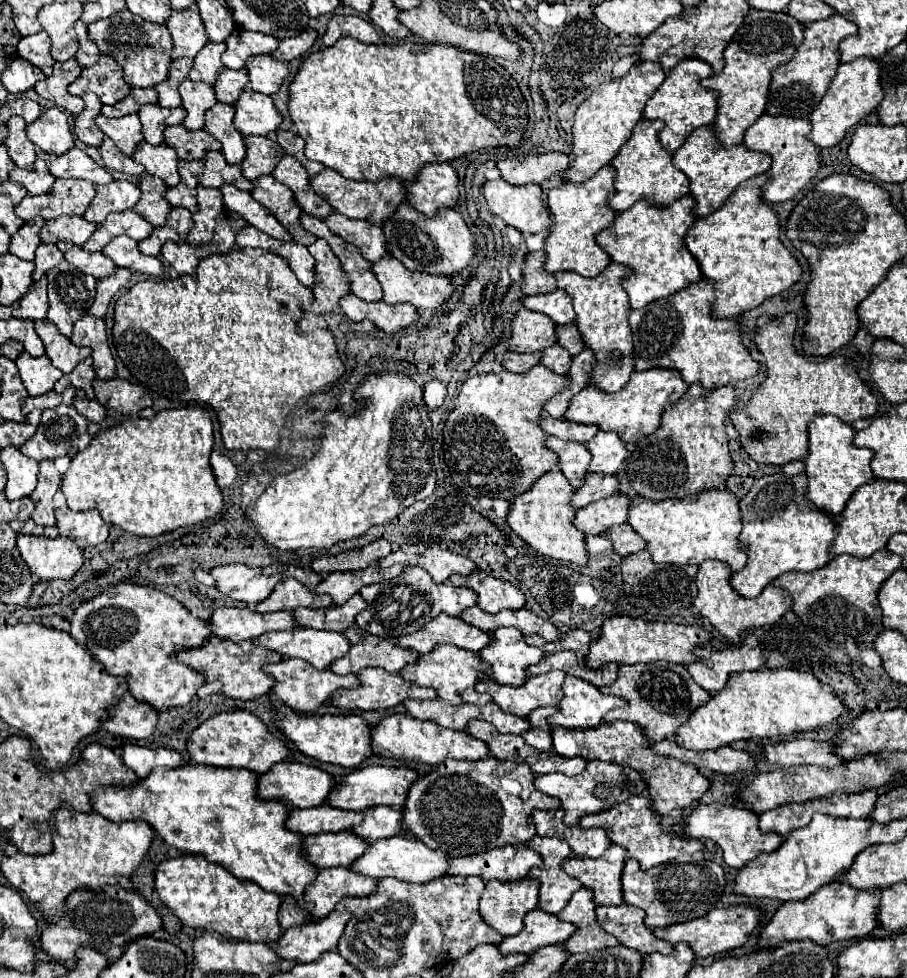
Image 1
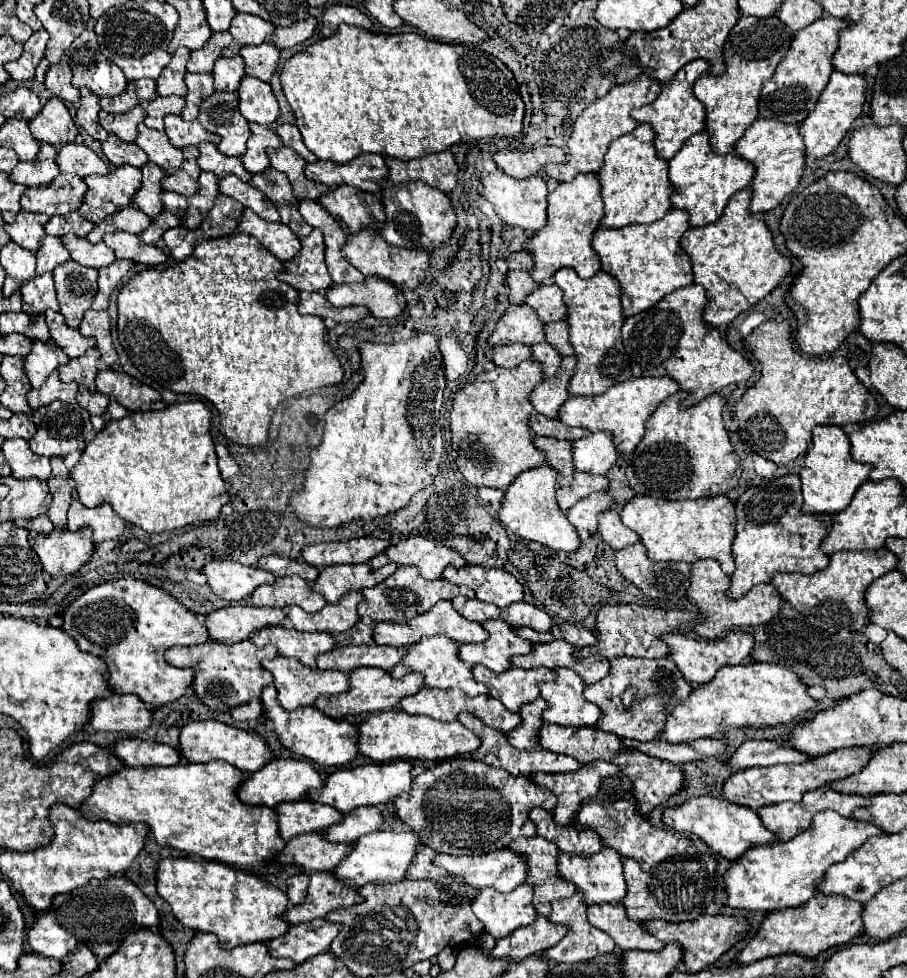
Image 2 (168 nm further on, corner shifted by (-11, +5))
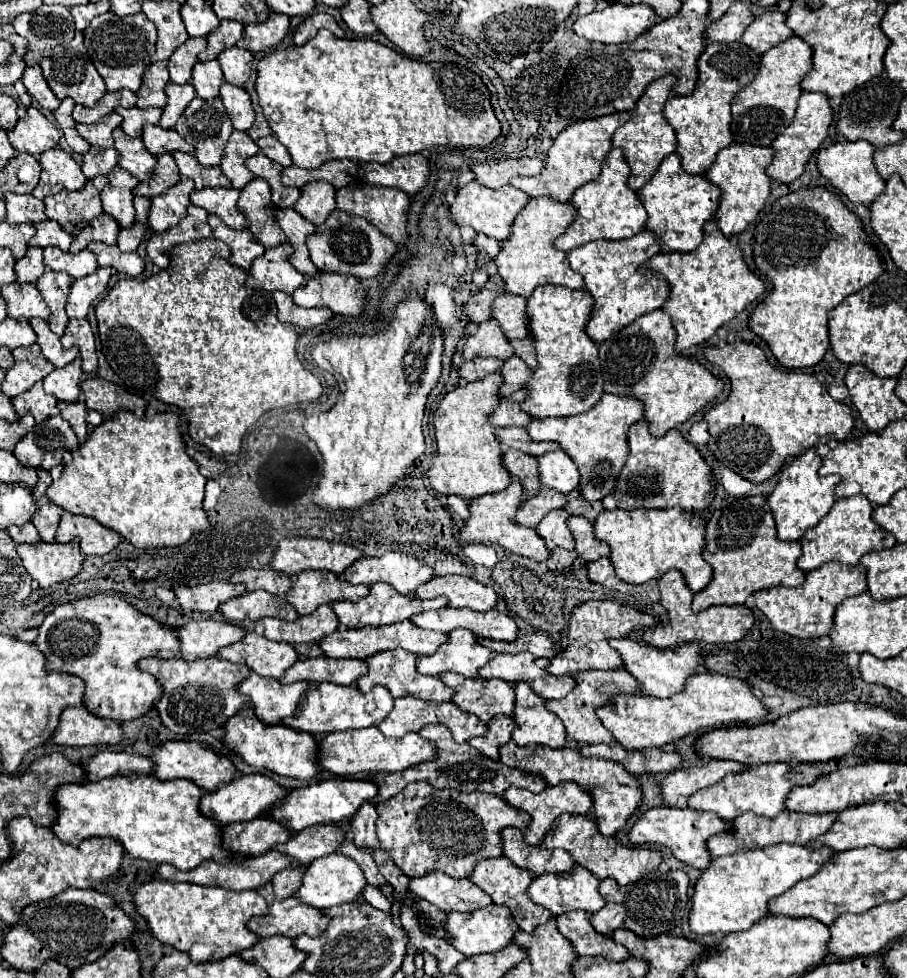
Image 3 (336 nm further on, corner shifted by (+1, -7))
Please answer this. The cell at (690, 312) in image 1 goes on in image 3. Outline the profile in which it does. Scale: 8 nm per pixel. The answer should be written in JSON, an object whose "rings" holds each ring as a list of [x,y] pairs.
{"rings":[[[656,310],[634,320],[598,346],[604,370],[604,392],[640,400],[644,404],[642,420],[656,438],[678,424],[684,424],[724,390],[724,382],[720,378],[712,376],[702,364],[678,354],[674,350],[674,340],[676,330],[668,314],[664,310]]]}

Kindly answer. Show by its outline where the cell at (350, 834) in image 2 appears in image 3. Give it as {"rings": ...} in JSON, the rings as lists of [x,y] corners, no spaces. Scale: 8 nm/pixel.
{"rings":[[[316,824],[292,834],[286,844],[278,844],[274,850],[292,854],[292,858],[298,858],[298,862],[304,862],[304,866],[308,866],[312,860],[336,852],[342,838],[344,832],[340,828],[330,824]]]}

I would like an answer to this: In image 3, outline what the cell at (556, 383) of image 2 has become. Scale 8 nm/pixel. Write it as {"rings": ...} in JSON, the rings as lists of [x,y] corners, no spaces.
{"rings":[[[518,390],[514,394],[508,394],[500,400],[498,408],[488,416],[488,422],[492,422],[492,426],[528,426],[532,422],[532,418],[528,418],[528,414],[524,414],[520,410],[520,402],[524,400],[526,390]]]}

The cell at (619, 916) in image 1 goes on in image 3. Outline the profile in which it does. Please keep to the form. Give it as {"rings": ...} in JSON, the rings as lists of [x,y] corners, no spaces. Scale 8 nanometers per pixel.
{"rings":[[[582,910],[558,914],[554,916],[556,926],[564,938],[570,940],[572,948],[576,950],[576,956],[602,956],[610,962],[628,960],[630,954],[622,944],[616,944],[610,936],[598,934],[588,920],[588,914]]]}

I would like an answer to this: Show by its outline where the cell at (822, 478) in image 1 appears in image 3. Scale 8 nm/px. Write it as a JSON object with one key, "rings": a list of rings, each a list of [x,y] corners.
{"rings":[[[806,450],[804,454],[790,460],[780,470],[780,480],[772,494],[768,496],[768,506],[772,510],[774,522],[776,522],[776,536],[780,540],[792,542],[800,540],[804,532],[820,522],[822,516],[828,514],[828,510],[834,504],[834,488],[840,482],[838,476],[818,476],[820,458],[814,454],[814,450]]]}

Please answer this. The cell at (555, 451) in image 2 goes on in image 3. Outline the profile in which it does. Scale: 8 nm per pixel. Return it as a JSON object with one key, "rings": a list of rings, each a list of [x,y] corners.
{"rings":[[[510,448],[502,454],[502,464],[510,472],[510,476],[520,478],[520,482],[524,486],[524,492],[526,492],[526,498],[536,496],[536,492],[540,488],[540,480],[538,480],[538,470],[536,470],[536,458],[534,456]]]}

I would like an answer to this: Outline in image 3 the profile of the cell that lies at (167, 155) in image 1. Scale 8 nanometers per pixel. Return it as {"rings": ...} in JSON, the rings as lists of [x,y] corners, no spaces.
{"rings":[[[120,128],[114,130],[114,148],[118,150],[118,166],[138,180],[146,180],[156,164],[156,158],[144,148],[140,138],[124,134]]]}

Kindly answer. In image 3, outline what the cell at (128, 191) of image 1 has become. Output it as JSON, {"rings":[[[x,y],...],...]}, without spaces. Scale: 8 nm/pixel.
{"rings":[[[96,176],[92,180],[86,180],[84,188],[76,192],[64,190],[60,194],[44,198],[48,218],[56,220],[70,236],[78,234],[88,226],[92,218],[102,214],[100,190],[106,186],[106,182],[106,176]]]}

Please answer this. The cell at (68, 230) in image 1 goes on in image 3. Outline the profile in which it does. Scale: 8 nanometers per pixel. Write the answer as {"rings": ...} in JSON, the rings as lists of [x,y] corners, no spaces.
{"rings":[[[44,220],[44,222],[38,222],[34,228],[36,228],[36,234],[30,238],[32,246],[42,246],[42,248],[44,246],[58,246],[60,250],[68,252],[72,236],[66,234],[64,230],[60,230],[58,222]]]}

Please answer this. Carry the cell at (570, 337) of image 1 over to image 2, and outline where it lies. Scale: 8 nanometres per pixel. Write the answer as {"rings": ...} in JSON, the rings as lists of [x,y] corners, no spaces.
{"rings":[[[552,322],[544,326],[546,332],[546,342],[552,344],[562,356],[574,356],[572,344],[568,342],[568,322]]]}

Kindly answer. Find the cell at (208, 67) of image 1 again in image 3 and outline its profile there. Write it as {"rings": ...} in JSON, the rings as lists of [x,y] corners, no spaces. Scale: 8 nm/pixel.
{"rings":[[[188,38],[184,46],[178,46],[176,52],[172,52],[172,58],[168,58],[168,72],[170,80],[176,84],[190,82],[192,66],[196,64],[196,56],[206,48],[206,38]]]}

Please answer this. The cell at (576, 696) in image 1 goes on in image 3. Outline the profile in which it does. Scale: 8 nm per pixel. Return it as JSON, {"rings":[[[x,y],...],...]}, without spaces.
{"rings":[[[516,682],[516,708],[514,708],[514,722],[516,730],[512,732],[512,742],[518,746],[548,746],[558,750],[566,742],[566,730],[560,718],[550,714],[544,706],[544,700],[536,696],[528,684]]]}

